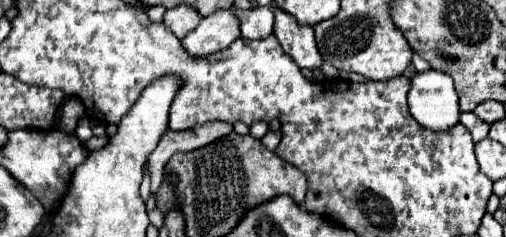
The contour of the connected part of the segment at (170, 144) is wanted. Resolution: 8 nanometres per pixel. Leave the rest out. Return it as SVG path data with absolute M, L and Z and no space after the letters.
M213 121L213 123L203 123L197 125L193 129L185 129L185 131L167 131L157 149L151 153L149 157L149 171L151 171L151 193L146 201L147 211L156 208L155 193L159 187L159 179L163 177L163 169L165 163L169 161L171 155L175 153L187 153L187 151L195 151L205 147L207 143L213 143L219 137L225 137L233 131L231 123L225 121Z

